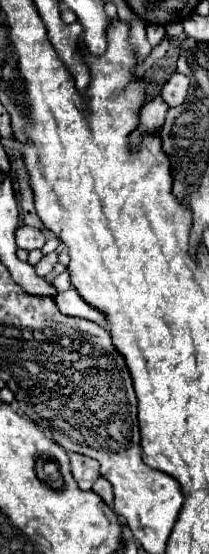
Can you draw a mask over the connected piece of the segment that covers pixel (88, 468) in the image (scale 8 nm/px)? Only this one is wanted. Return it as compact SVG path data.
M68 453L70 465L72 465L72 475L78 483L80 489L92 489L94 481L100 477L100 463L78 453Z

